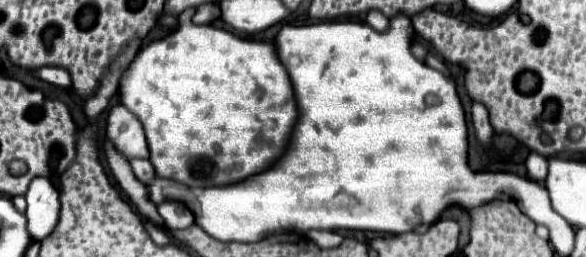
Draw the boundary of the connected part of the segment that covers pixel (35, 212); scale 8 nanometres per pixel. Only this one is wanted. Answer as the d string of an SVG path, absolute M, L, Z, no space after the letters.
M35 177L31 181L25 213L29 217L29 233L33 233L35 241L53 231L59 217L59 191L49 177Z

